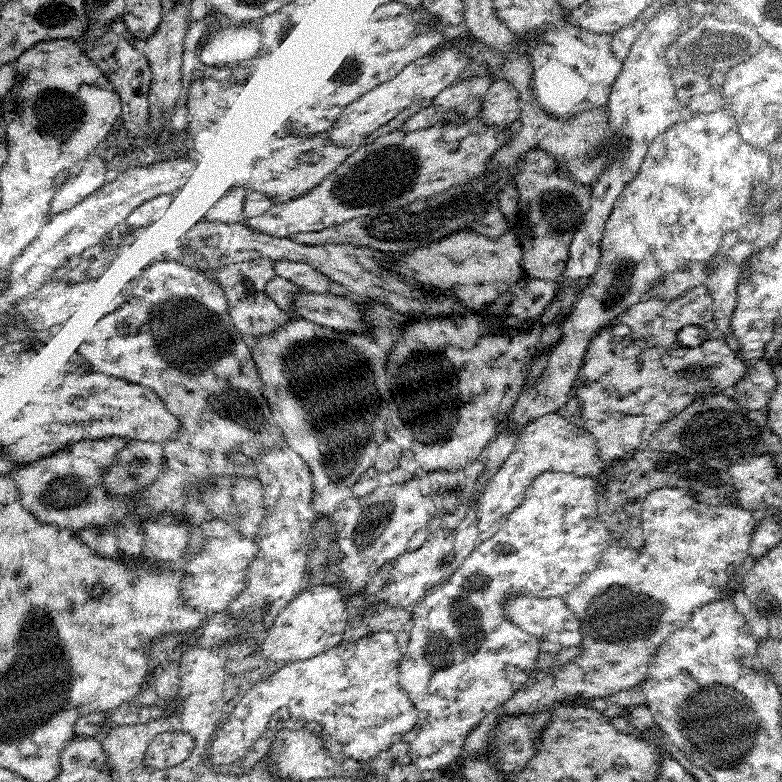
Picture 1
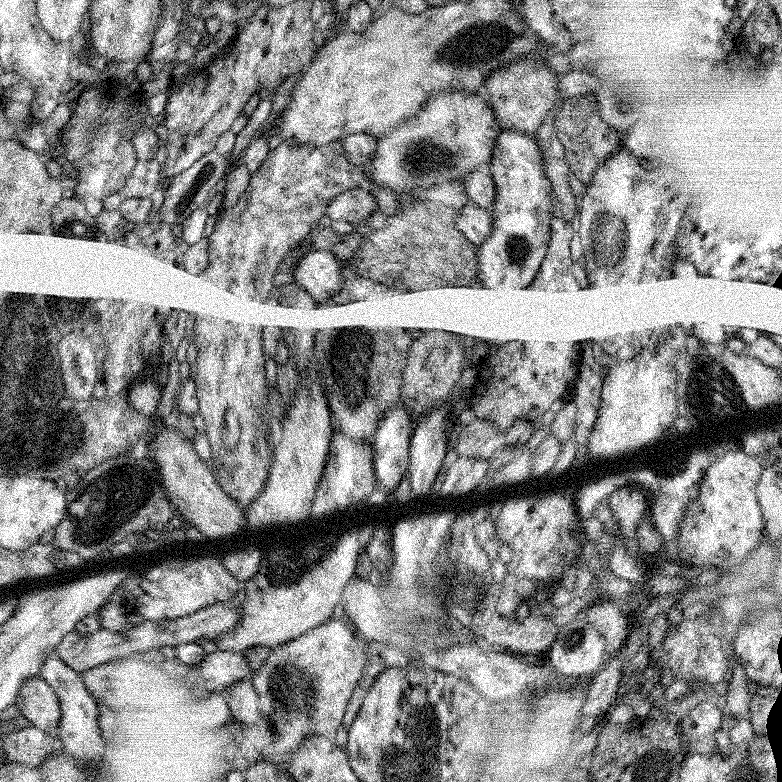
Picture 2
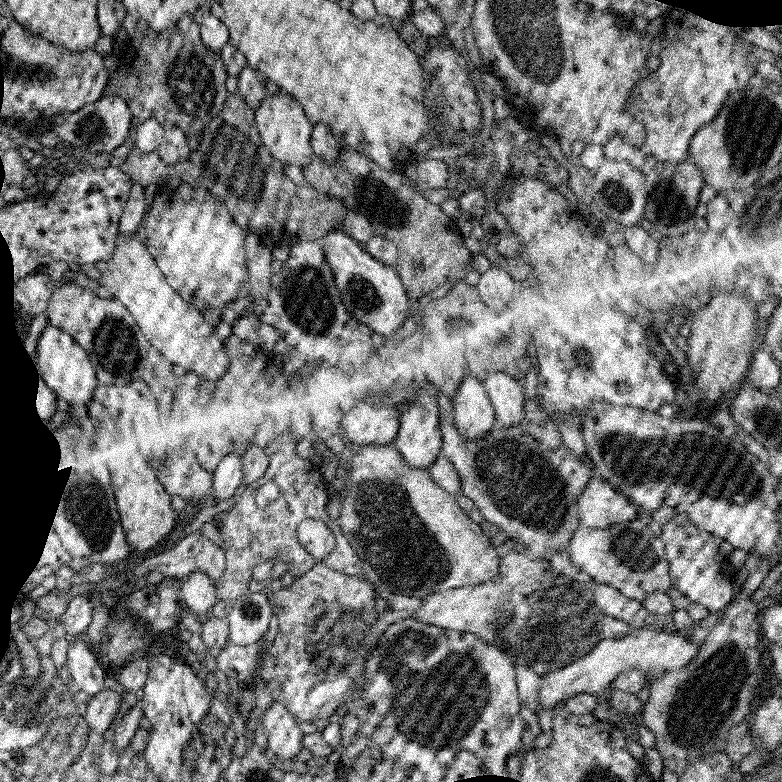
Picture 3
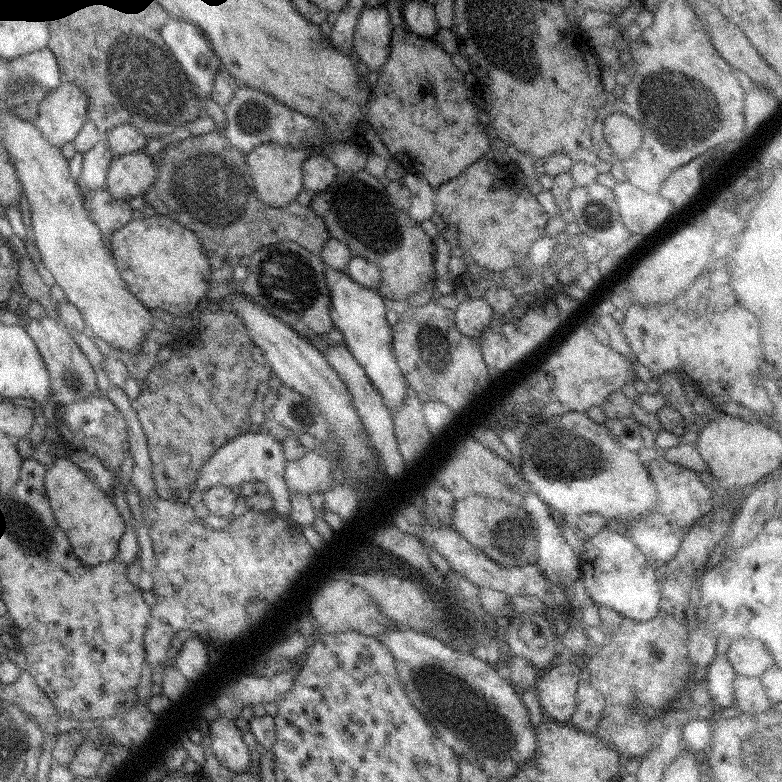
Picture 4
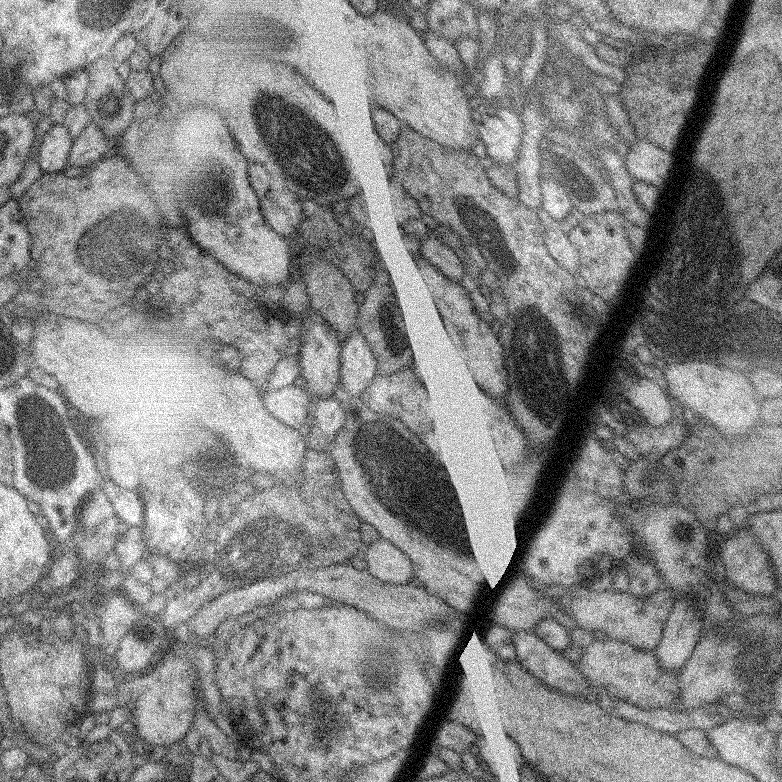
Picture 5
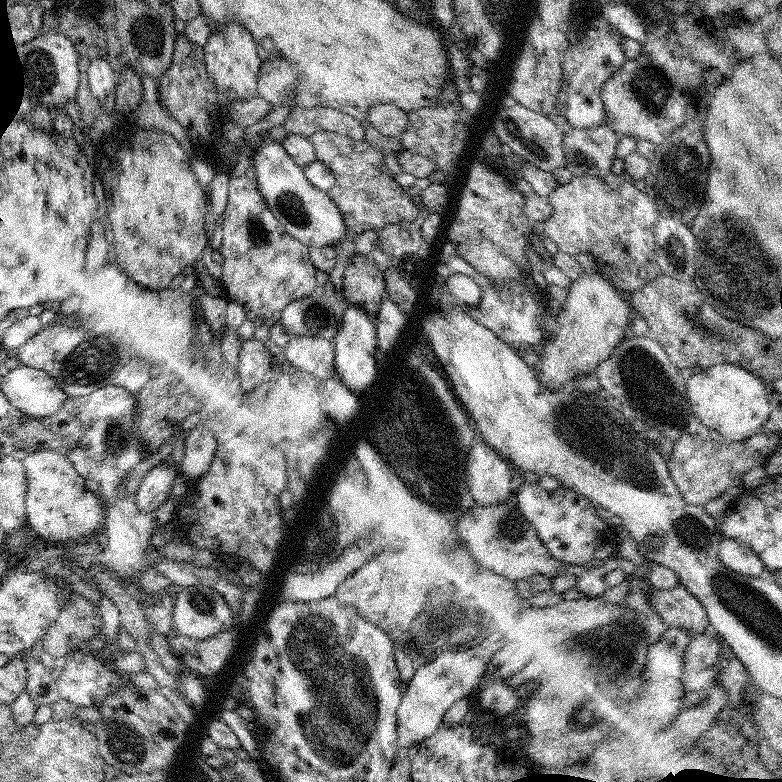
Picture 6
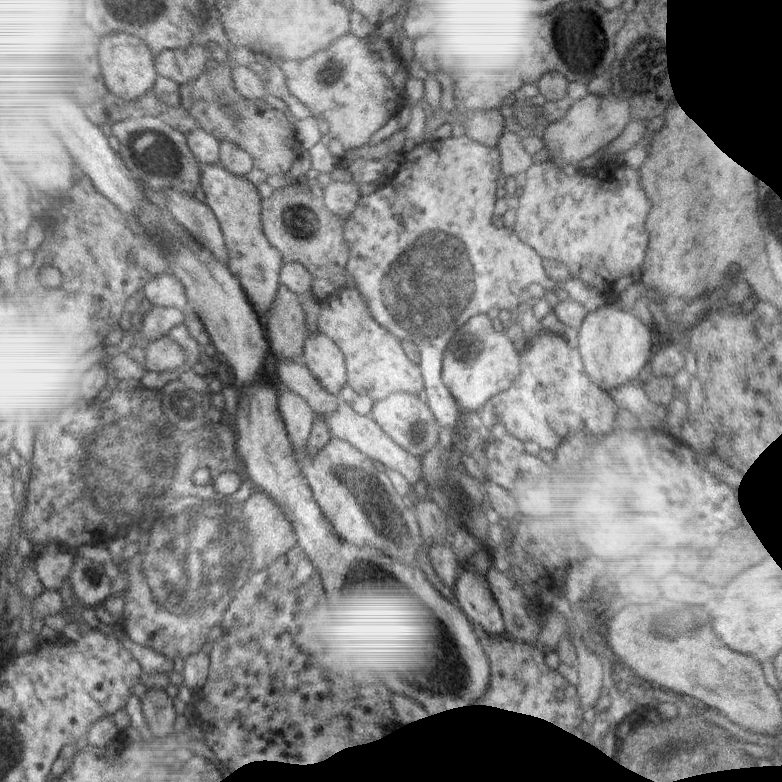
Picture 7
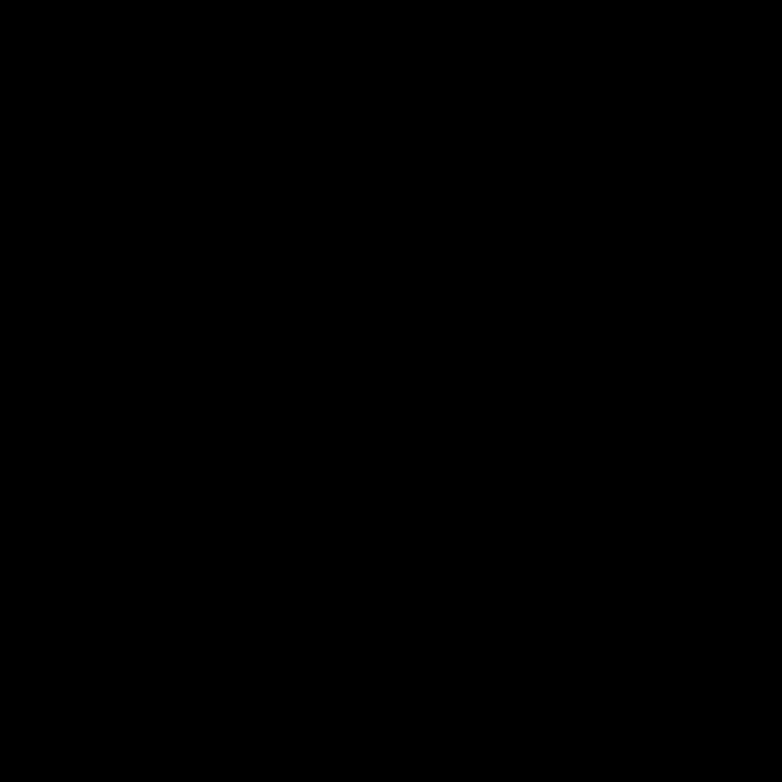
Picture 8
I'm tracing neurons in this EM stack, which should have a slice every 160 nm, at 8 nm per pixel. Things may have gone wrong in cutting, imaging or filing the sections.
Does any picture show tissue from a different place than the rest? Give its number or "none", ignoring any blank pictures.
1

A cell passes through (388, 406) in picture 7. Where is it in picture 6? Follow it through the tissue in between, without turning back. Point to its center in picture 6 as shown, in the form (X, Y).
(503, 542)

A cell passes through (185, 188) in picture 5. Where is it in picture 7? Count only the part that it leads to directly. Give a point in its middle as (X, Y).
(235, 201)

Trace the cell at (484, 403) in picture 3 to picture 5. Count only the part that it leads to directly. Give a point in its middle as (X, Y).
(358, 367)

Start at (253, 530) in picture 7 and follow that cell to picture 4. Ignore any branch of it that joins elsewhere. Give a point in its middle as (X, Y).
(338, 606)

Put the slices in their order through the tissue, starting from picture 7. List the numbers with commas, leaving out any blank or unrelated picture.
7, 4, 3, 6, 2, 5

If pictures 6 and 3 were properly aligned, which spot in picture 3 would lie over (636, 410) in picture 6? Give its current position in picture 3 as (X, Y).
(759, 444)

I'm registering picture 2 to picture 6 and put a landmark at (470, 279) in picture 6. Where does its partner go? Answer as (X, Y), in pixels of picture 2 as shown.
(263, 401)

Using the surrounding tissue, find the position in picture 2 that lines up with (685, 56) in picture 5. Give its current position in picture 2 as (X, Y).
(108, 99)

